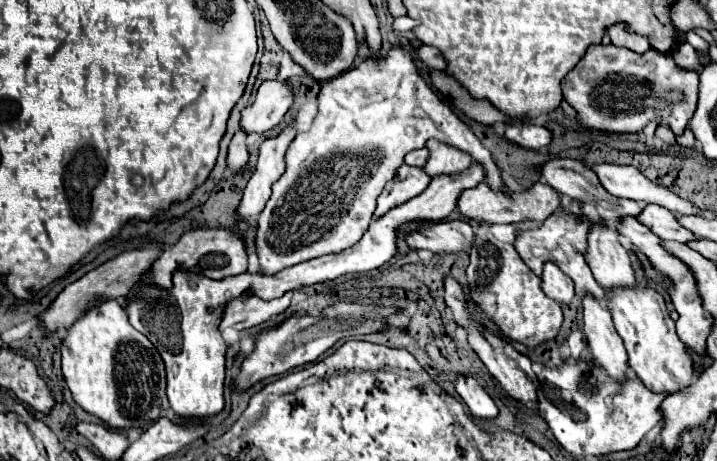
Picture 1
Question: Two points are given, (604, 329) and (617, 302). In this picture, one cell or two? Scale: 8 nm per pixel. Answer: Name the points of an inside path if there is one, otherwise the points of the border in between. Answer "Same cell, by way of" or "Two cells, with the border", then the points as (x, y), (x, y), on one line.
Two cells, with the border (604, 303), (609, 313), (612, 313), (616, 332), (622, 338), (627, 350), (630, 370)

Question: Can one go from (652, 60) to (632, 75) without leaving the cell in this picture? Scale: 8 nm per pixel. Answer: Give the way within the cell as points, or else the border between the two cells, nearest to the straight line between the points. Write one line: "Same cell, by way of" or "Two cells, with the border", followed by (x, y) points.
Same cell, by way of (641, 70)

